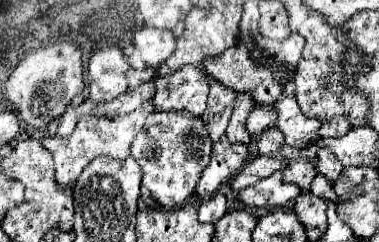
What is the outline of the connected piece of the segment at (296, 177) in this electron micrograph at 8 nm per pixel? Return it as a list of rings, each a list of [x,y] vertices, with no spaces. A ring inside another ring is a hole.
[[[295,160],[289,164],[289,168],[285,168],[283,182],[295,184],[307,192],[311,188],[311,182],[315,176],[317,176],[317,172],[313,172],[313,160]]]

